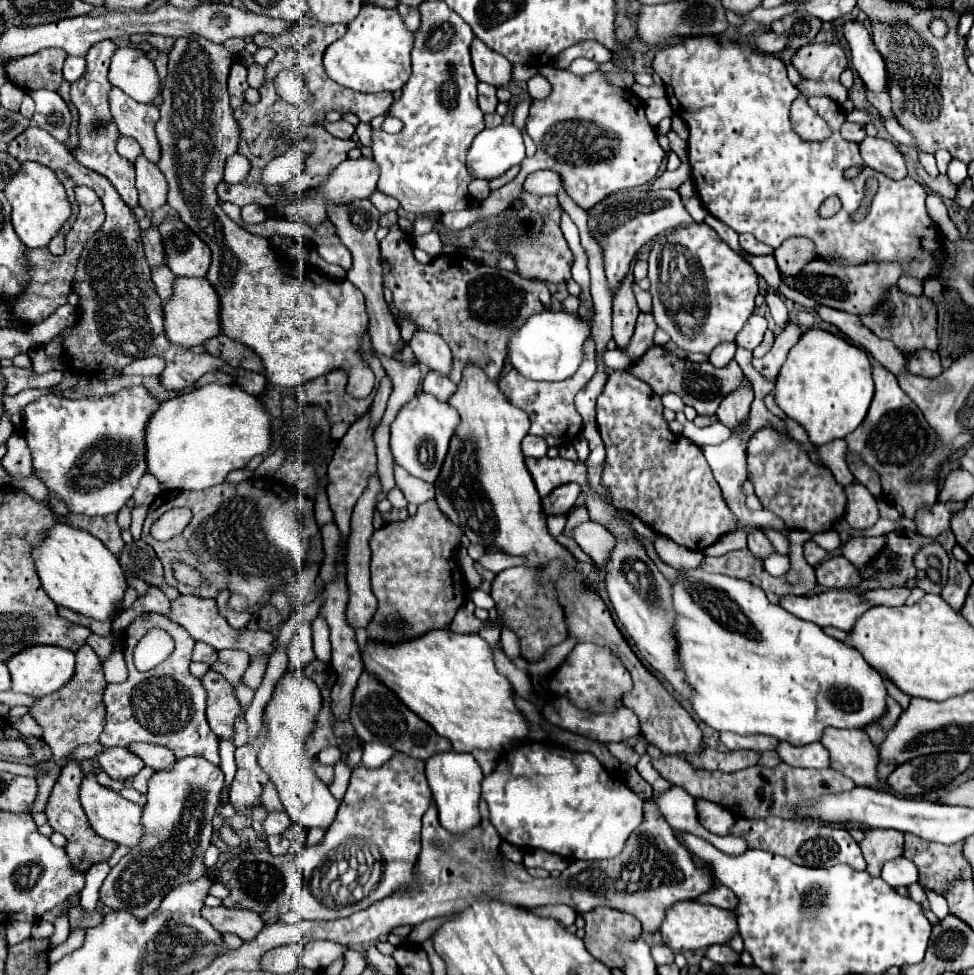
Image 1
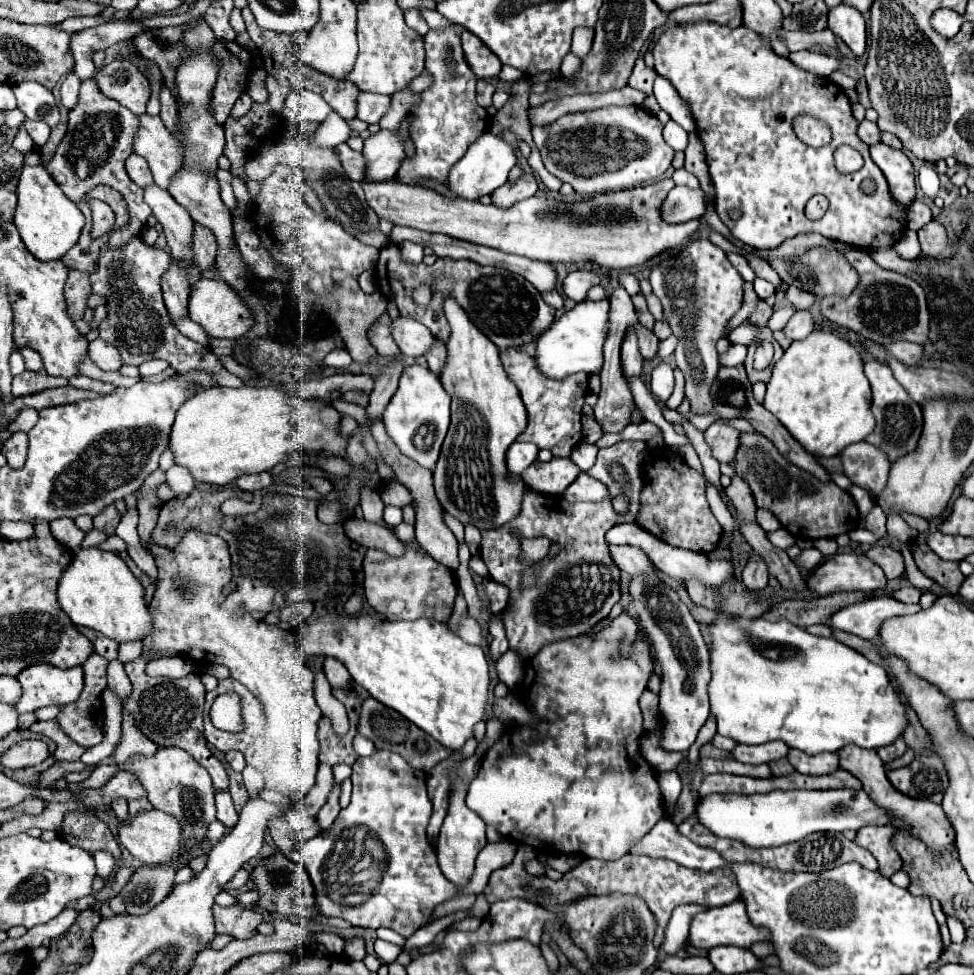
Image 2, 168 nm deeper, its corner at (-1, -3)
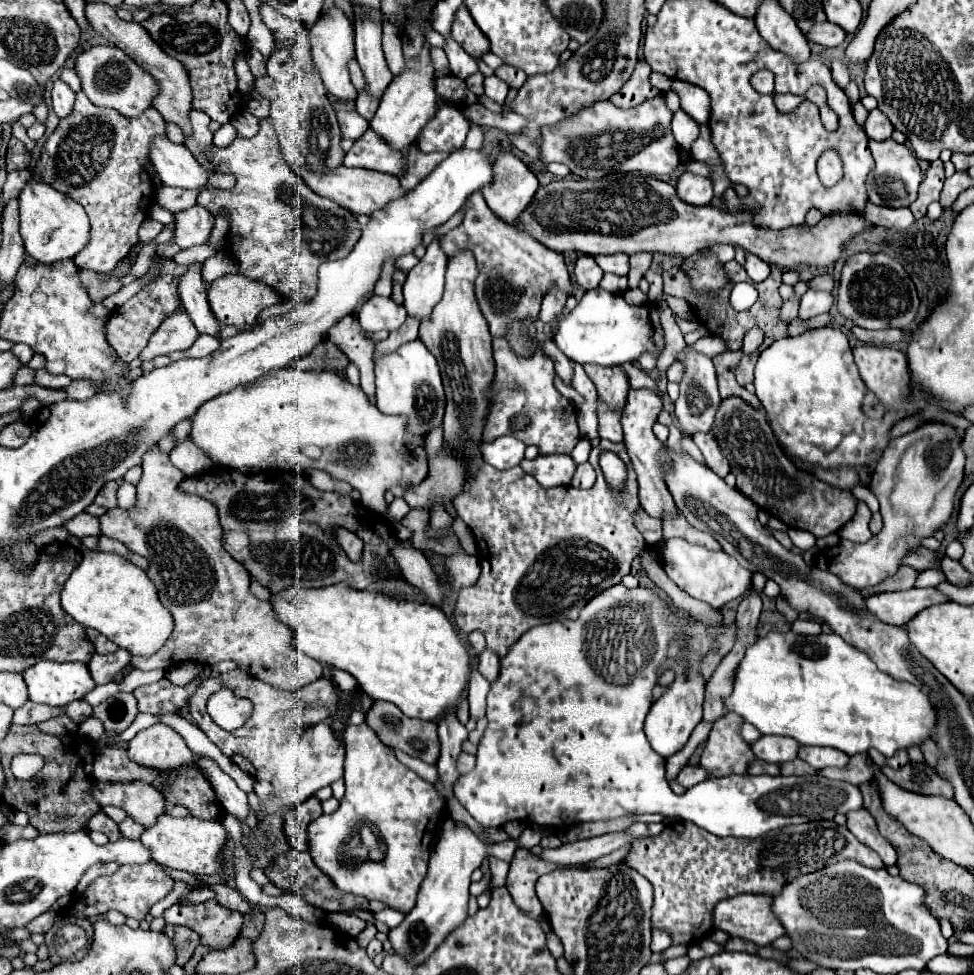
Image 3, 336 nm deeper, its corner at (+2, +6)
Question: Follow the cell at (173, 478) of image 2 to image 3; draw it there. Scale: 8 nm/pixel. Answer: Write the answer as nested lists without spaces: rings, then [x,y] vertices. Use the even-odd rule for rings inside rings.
[[[188,438],[170,452],[170,462],[178,470],[182,470],[186,478],[198,476],[198,474],[208,472],[212,468],[210,458],[200,448],[194,448],[194,444],[190,444]]]

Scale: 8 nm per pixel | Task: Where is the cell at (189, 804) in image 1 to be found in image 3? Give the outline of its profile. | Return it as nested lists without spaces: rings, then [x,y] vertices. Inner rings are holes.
[[[154,724],[138,732],[128,742],[128,758],[144,768],[156,772],[174,772],[178,768],[190,768],[194,754],[182,740],[182,736],[166,724]]]

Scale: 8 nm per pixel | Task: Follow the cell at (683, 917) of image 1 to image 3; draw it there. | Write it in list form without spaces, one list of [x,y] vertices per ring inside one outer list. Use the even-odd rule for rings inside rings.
[[[738,894],[734,898],[726,898],[718,902],[714,908],[714,928],[726,932],[732,938],[744,938],[758,946],[768,946],[770,942],[774,942],[784,934],[784,928],[780,926],[778,918],[772,914],[770,904],[772,898],[764,894]]]

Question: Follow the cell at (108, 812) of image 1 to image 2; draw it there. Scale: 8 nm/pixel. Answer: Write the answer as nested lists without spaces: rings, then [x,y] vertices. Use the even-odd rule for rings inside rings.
[[[143,811],[139,813],[133,821],[129,823],[121,823],[119,827],[119,843],[139,861],[143,861],[145,865],[159,865],[159,863],[171,863],[173,859],[177,859],[187,847],[183,841],[183,829],[181,823],[175,821],[173,815],[163,813],[163,811]]]

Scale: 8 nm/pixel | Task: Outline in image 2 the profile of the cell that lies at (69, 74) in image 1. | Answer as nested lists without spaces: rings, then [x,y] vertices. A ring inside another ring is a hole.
[[[69,73],[61,85],[61,105],[65,109],[73,109],[77,105],[77,95],[79,95],[79,85],[81,81],[75,77],[75,73]]]

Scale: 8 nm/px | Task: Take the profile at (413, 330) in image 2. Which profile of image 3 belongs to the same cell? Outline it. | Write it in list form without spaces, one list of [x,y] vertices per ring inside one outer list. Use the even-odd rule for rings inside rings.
[[[370,296],[370,300],[362,306],[358,320],[366,332],[376,332],[376,330],[394,332],[406,322],[406,316],[408,316],[406,308],[398,306],[392,298]]]

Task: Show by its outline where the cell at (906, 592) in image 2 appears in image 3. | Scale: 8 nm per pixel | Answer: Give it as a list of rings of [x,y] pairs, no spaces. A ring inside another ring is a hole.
[[[924,570],[918,574],[918,580],[916,580],[916,588],[928,588],[928,586],[938,586],[940,582],[944,582],[946,578],[942,576],[940,570]]]

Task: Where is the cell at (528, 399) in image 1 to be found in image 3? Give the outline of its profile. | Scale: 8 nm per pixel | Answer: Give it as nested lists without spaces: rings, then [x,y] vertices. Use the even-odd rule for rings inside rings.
[[[494,338],[494,360],[494,404],[486,422],[486,442],[504,434],[512,434],[524,440],[524,444],[528,446],[538,446],[540,454],[570,454],[580,440],[576,406],[554,386],[554,360],[540,348],[532,356],[520,356],[510,348],[506,338]]]

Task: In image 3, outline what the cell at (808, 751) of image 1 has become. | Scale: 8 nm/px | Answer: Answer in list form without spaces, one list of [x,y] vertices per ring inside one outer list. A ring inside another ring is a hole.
[[[800,746],[798,758],[802,758],[804,762],[808,762],[812,768],[820,770],[820,768],[826,768],[826,766],[842,768],[848,762],[850,756],[846,756],[844,752],[838,752],[836,748],[810,748],[810,746]]]

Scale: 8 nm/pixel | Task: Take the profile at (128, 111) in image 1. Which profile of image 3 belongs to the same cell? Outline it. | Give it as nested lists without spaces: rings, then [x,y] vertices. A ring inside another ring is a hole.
[[[154,136],[150,142],[150,162],[164,186],[202,188],[208,180],[206,170],[190,156],[184,144],[174,144],[166,136]]]

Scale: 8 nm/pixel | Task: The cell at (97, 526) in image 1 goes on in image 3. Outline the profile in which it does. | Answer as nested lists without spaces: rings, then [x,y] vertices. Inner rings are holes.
[[[110,482],[110,484],[104,484],[104,488],[98,492],[96,496],[96,504],[106,508],[106,510],[112,510],[116,508],[116,490],[118,490],[118,484],[116,482]]]

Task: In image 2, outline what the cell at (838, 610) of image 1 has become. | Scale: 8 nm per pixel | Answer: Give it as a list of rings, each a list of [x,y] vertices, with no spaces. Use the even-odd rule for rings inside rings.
[[[871,597],[867,601],[837,611],[825,623],[835,629],[853,633],[861,639],[877,639],[879,627],[885,619],[897,615],[911,615],[917,611],[921,611],[921,605],[907,605],[893,597]]]

